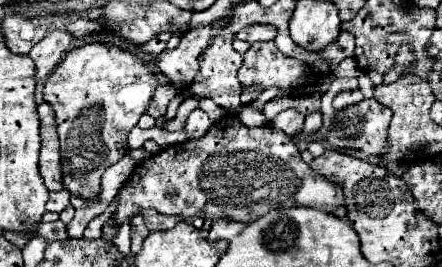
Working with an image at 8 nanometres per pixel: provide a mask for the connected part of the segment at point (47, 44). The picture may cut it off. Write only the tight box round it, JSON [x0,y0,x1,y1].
[29,31,71,81]

